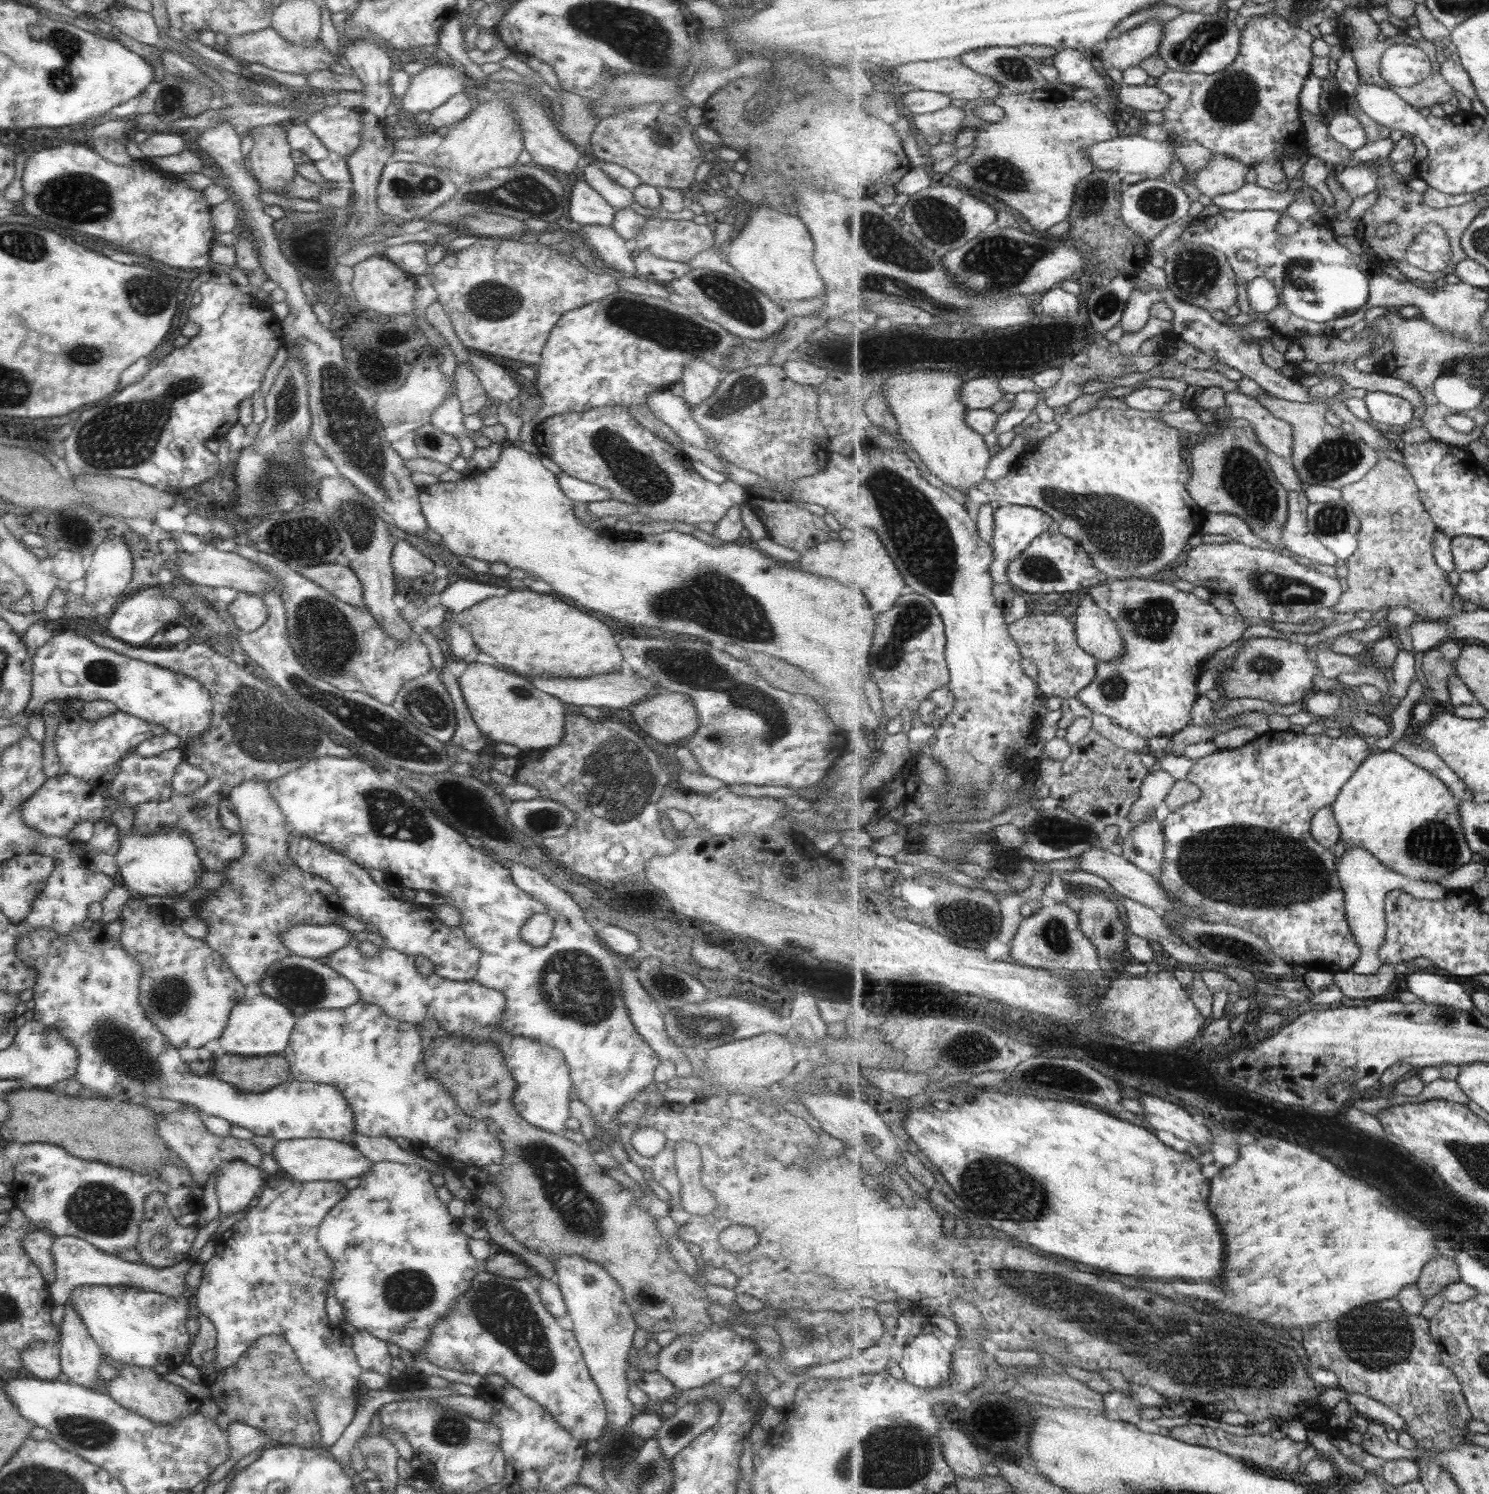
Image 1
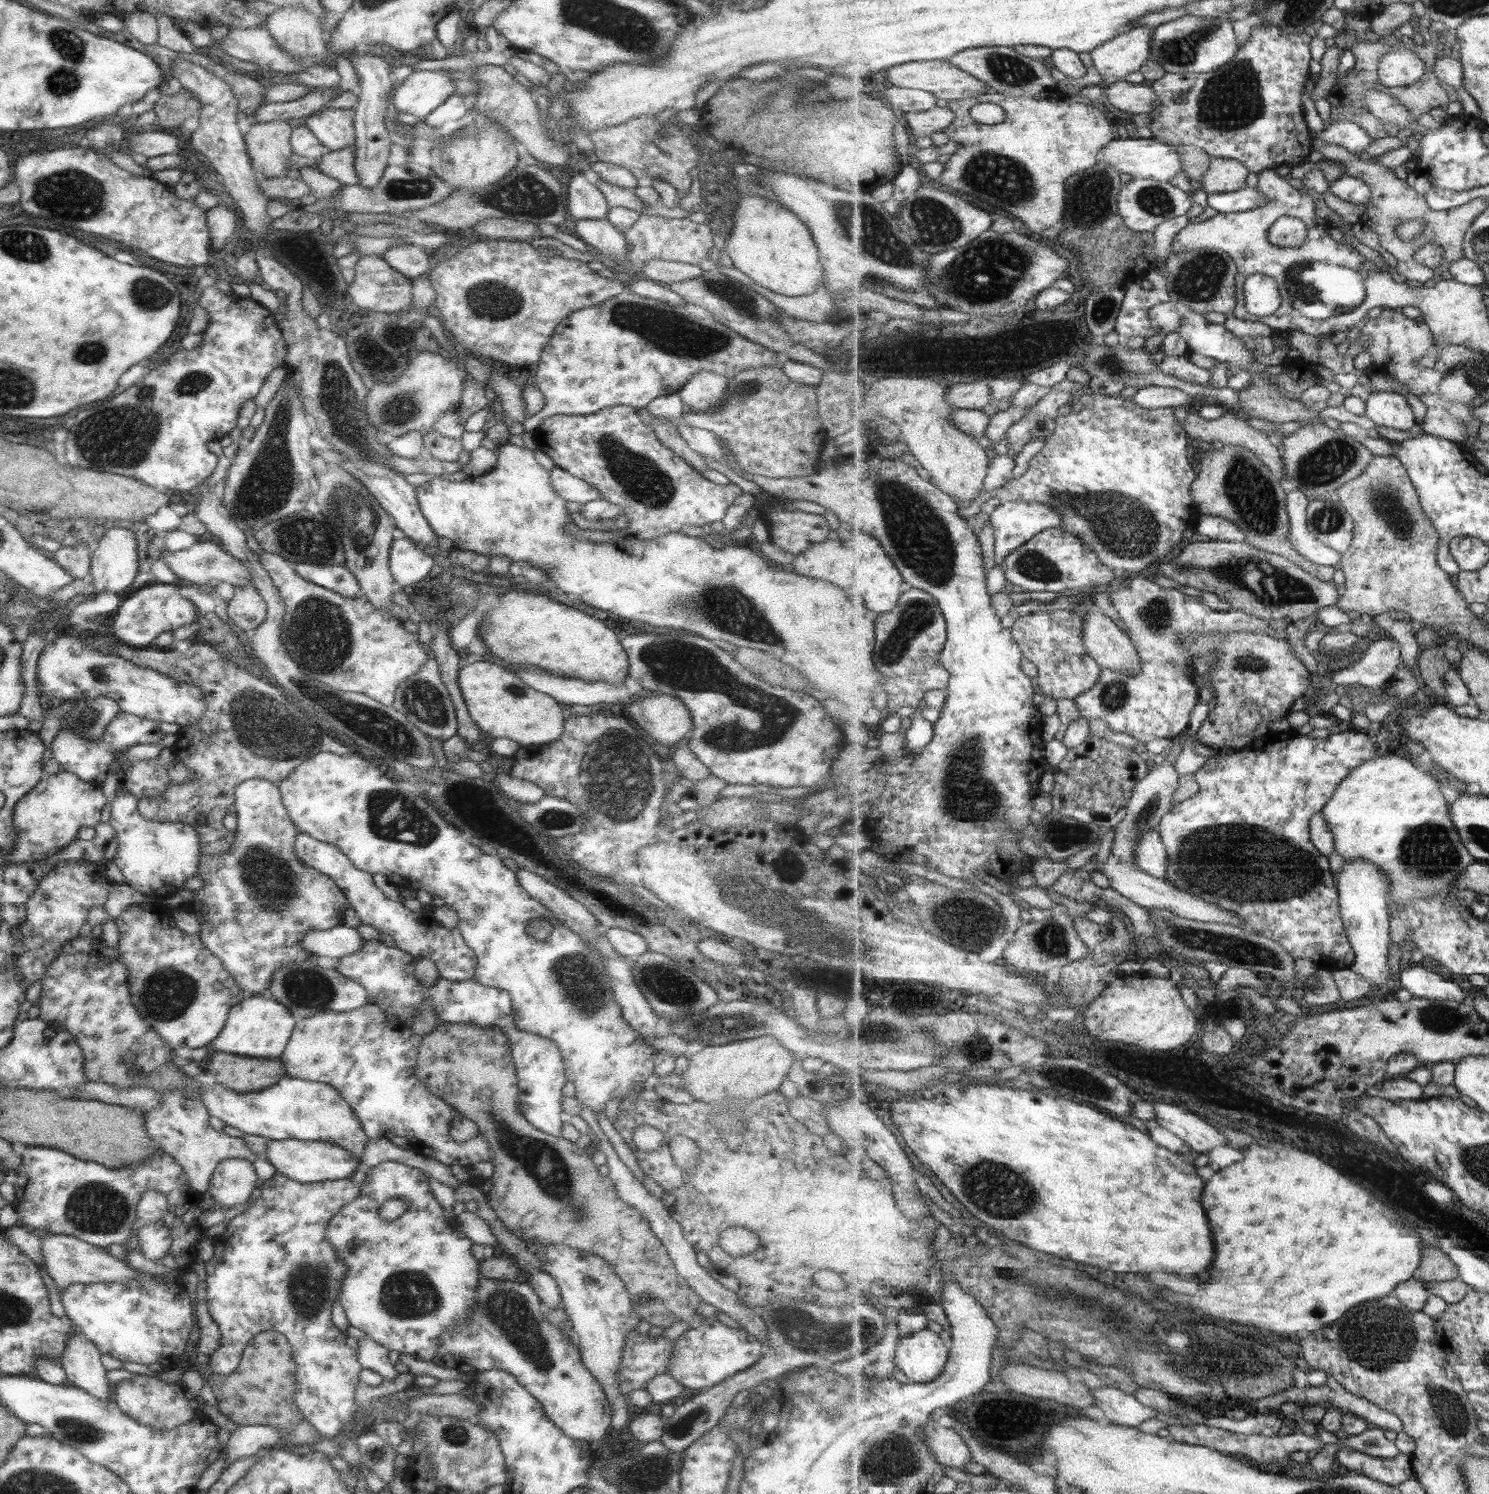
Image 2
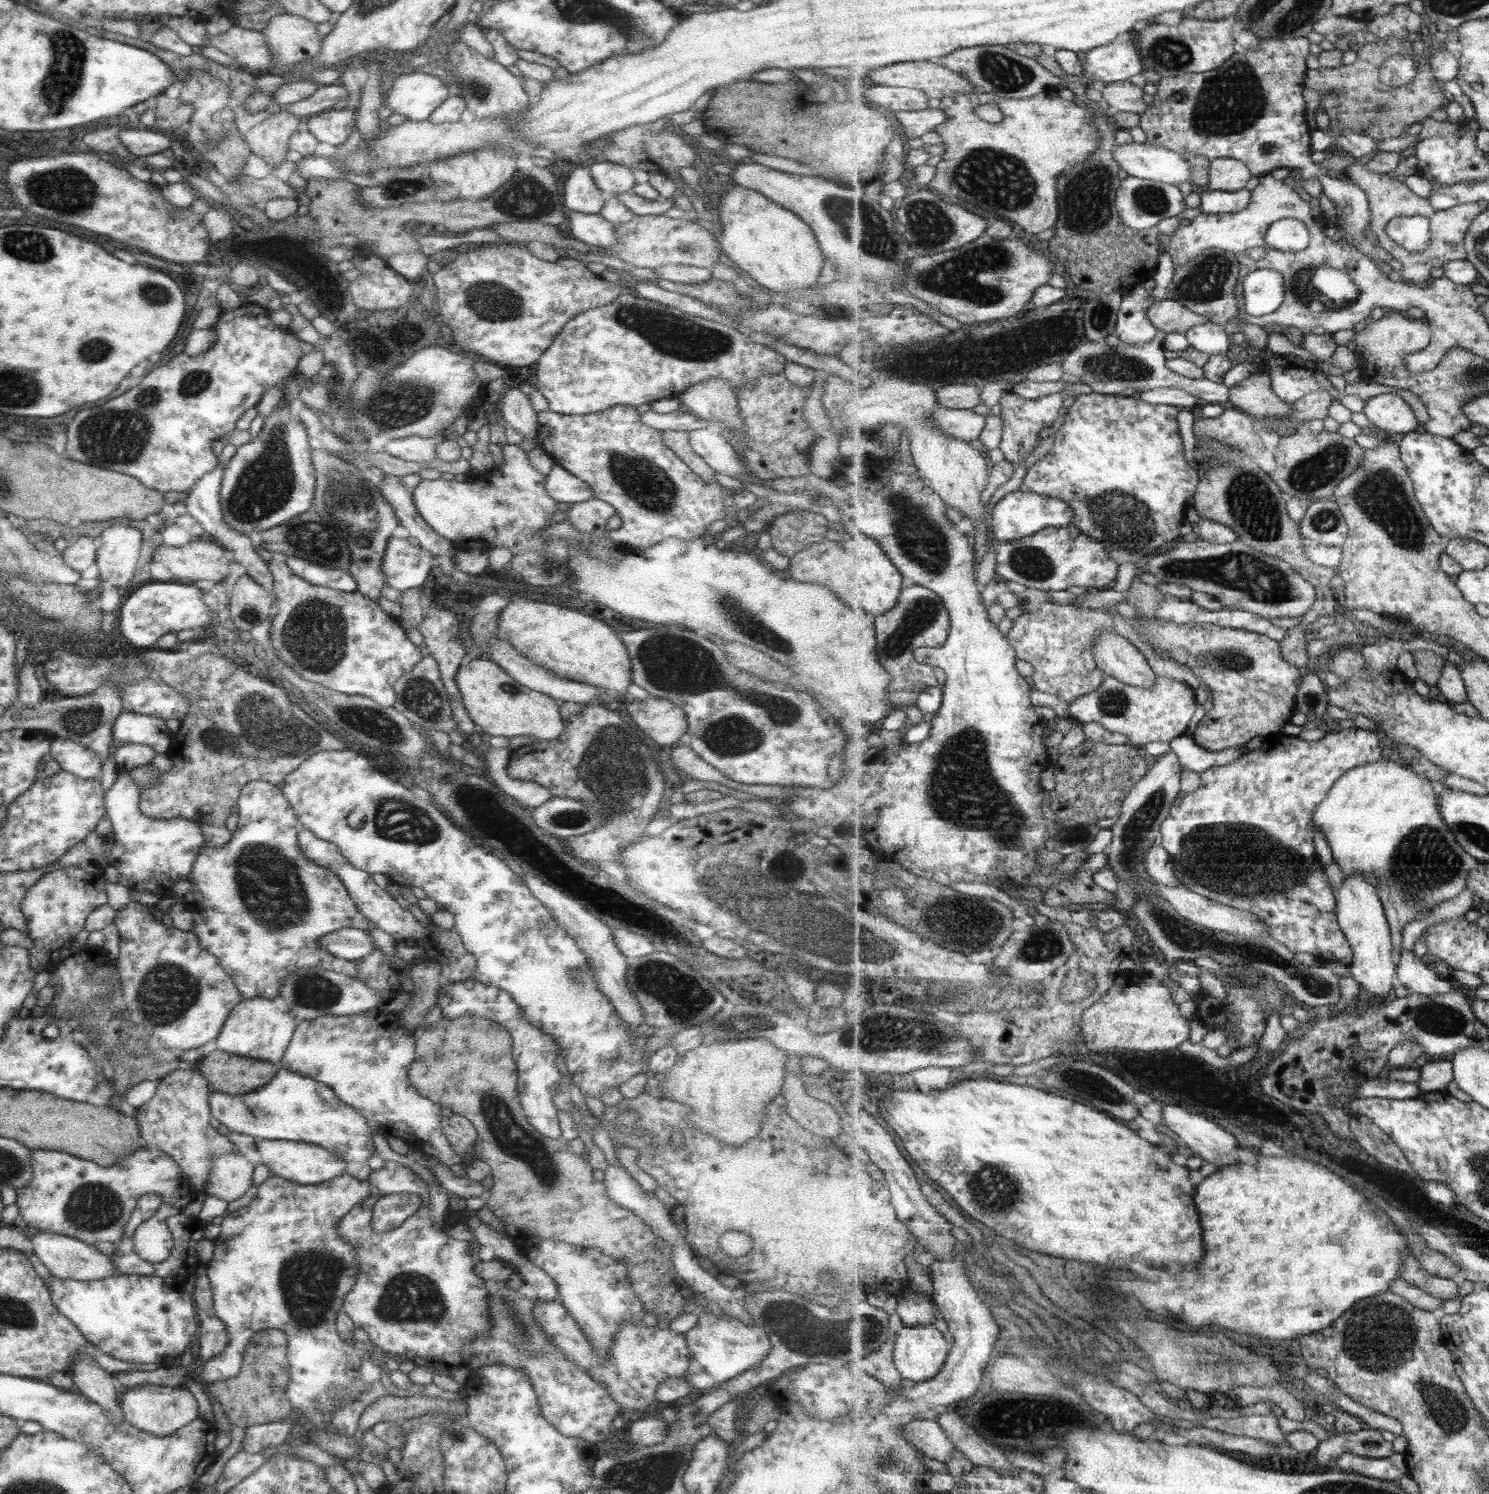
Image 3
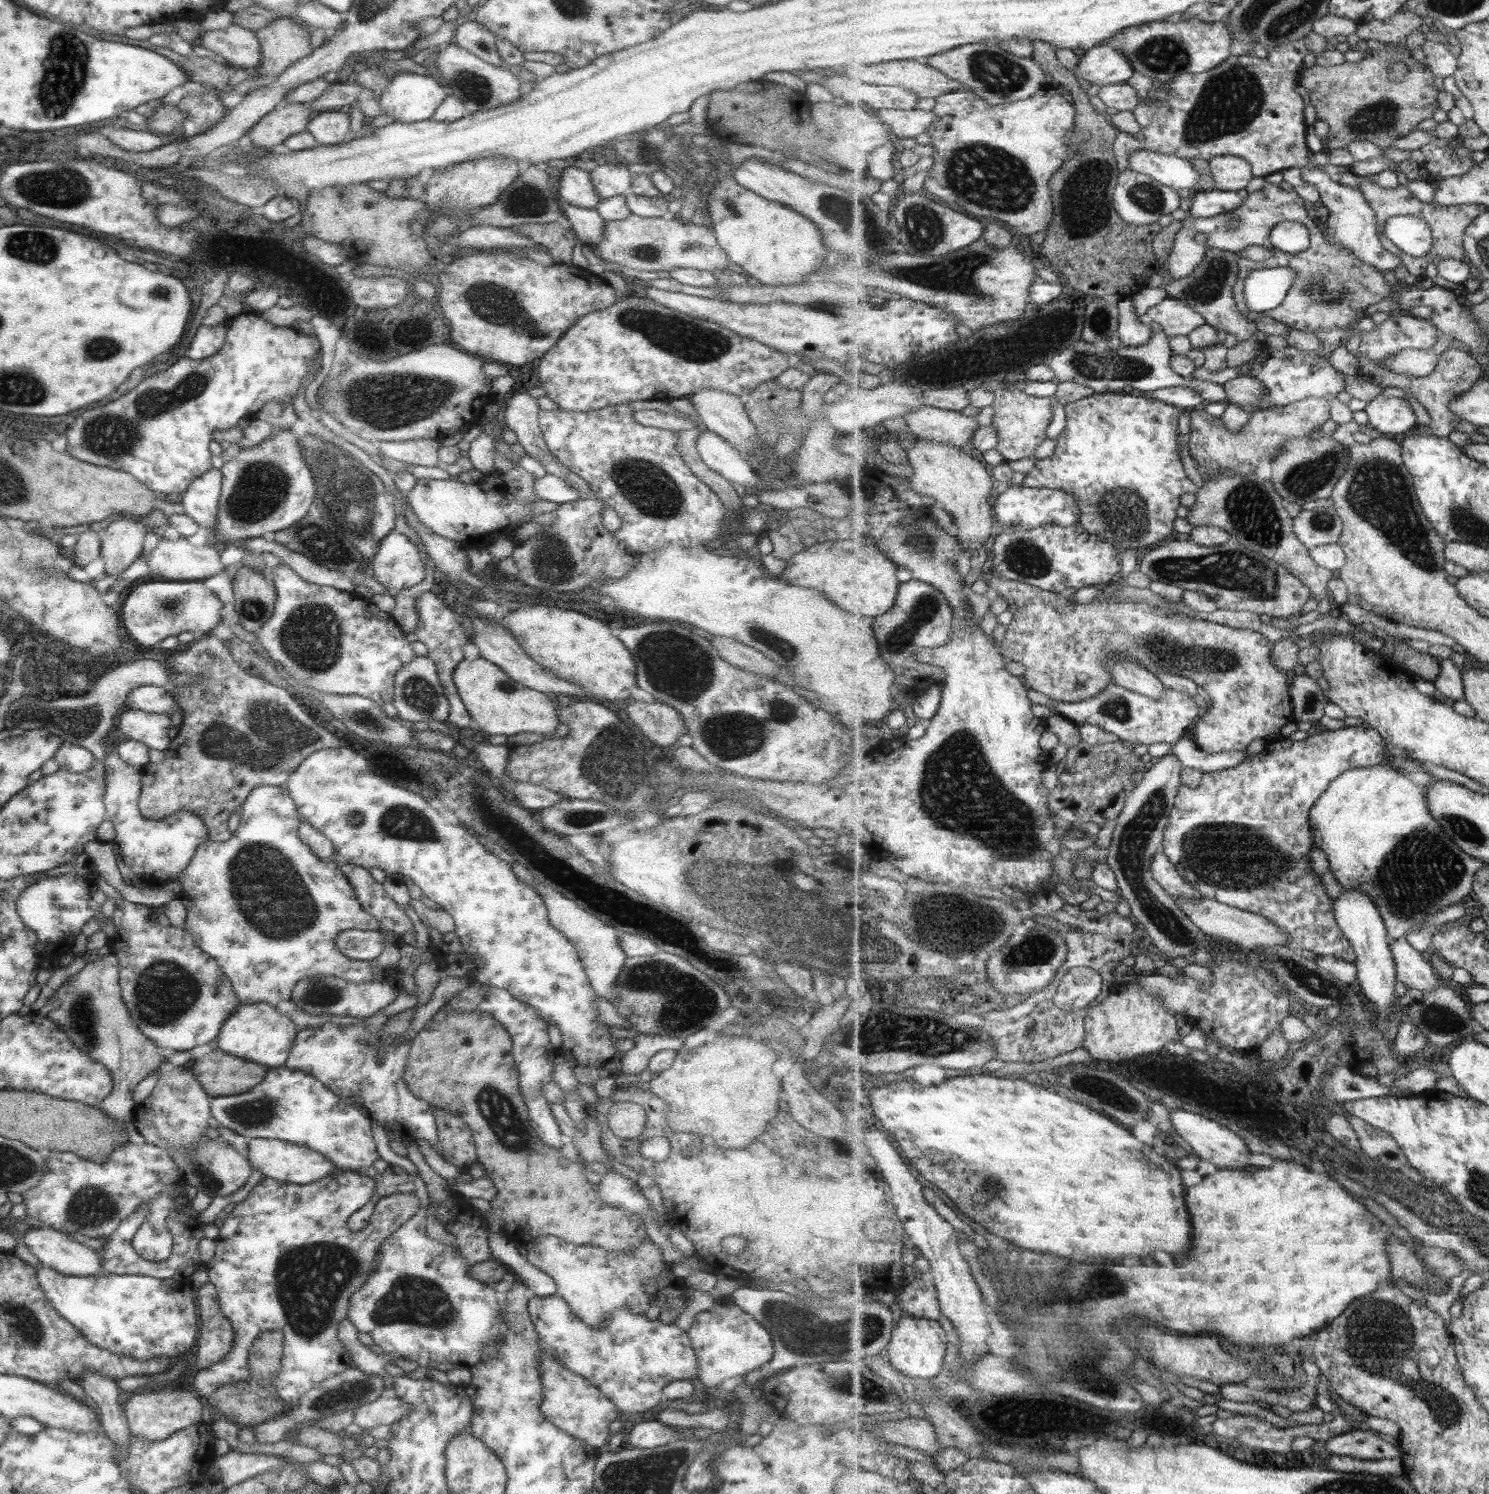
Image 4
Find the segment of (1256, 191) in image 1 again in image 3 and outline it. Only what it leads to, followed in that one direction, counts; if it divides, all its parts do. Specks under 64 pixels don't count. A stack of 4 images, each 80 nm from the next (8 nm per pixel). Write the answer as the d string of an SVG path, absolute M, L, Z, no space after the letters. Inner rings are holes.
M1200 190L1200 210L1205 214L1229 214L1242 211L1252 205L1252 190L1237 192Z

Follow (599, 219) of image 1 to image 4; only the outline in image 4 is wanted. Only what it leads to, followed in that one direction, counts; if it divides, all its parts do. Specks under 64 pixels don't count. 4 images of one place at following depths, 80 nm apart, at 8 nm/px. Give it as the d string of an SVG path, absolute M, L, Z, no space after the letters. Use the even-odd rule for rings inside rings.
M573 166L561 170L555 193L560 204L584 209L594 209L600 201L593 190L589 173Z

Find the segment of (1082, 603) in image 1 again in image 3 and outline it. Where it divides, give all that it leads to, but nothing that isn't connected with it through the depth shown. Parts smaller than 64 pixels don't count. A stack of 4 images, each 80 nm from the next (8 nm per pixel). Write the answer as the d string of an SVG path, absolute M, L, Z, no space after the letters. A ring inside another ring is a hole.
M1106 626L1094 644L1097 664L1126 685L1153 688L1158 676L1151 670L1147 658L1131 642Z

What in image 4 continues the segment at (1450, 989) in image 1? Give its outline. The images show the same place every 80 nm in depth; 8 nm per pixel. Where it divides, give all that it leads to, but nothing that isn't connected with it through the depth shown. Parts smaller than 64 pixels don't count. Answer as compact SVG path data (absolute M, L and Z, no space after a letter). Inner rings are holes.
M1405 939L1391 940L1391 949L1395 962L1396 962L1396 972L1398 975L1398 980L1403 983L1408 988L1425 989L1431 990L1437 987L1444 986L1442 977L1437 974L1435 968L1431 966L1431 961L1429 959L1425 960L1422 952L1415 950L1409 942Z

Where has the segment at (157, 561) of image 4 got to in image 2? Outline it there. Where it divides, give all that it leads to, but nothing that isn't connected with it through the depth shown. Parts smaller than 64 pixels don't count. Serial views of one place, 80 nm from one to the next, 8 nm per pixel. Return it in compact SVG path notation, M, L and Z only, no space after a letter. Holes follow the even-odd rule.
M210 541L196 542L185 550L176 550L169 552L162 550L161 559L164 561L165 566L181 580L191 582L191 584L207 584L209 588L214 588L219 584L229 584L233 587L243 588L243 586L251 586L251 577L240 560L225 552L217 544Z

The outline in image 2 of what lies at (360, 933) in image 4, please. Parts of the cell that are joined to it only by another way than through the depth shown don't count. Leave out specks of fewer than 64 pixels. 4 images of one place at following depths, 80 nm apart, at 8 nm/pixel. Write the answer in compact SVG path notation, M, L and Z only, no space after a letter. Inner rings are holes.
M346 926L315 930L301 937L301 950L307 951L319 968L333 969L335 962L361 949L358 932Z

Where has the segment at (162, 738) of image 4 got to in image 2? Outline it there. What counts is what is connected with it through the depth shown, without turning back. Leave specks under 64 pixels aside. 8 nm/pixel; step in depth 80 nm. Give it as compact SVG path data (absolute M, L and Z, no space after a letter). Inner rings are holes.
M119 711L105 727L102 738L96 742L83 740L78 735L73 735L71 731L59 729L57 735L52 739L51 758L59 764L61 771L70 772L83 782L99 786L108 773L107 770L109 770L109 763L113 760L113 754L125 750L128 746L155 744L163 738L163 735L163 732L159 730L159 722Z

